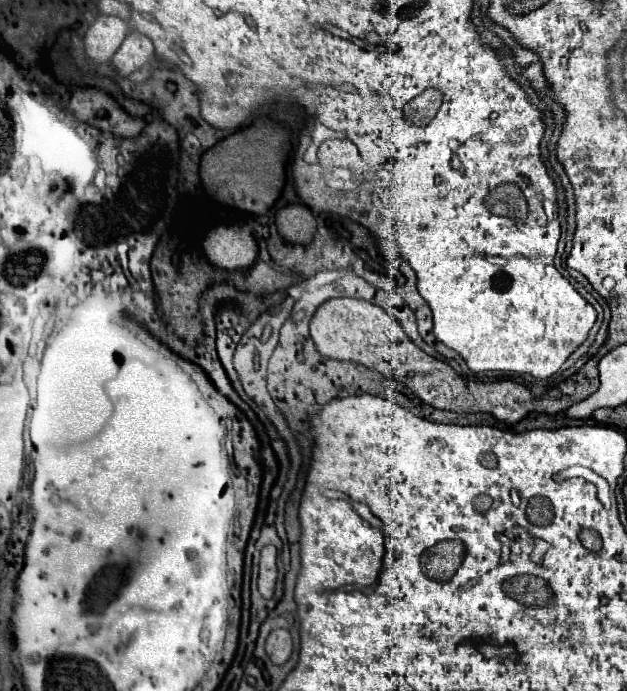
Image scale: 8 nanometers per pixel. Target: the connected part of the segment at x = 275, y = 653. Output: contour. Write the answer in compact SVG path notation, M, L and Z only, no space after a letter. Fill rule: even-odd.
M274 629L266 639L266 653L274 665L282 665L292 655L292 637L286 629Z

